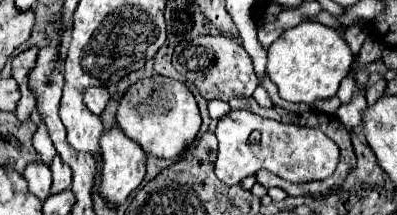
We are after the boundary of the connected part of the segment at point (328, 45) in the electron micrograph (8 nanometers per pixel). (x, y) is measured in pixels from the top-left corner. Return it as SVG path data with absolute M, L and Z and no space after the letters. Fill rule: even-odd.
M303 21L293 29L287 29L271 47L267 73L279 89L279 97L289 103L315 103L329 99L337 93L343 77L349 73L353 53L343 37L321 23Z

